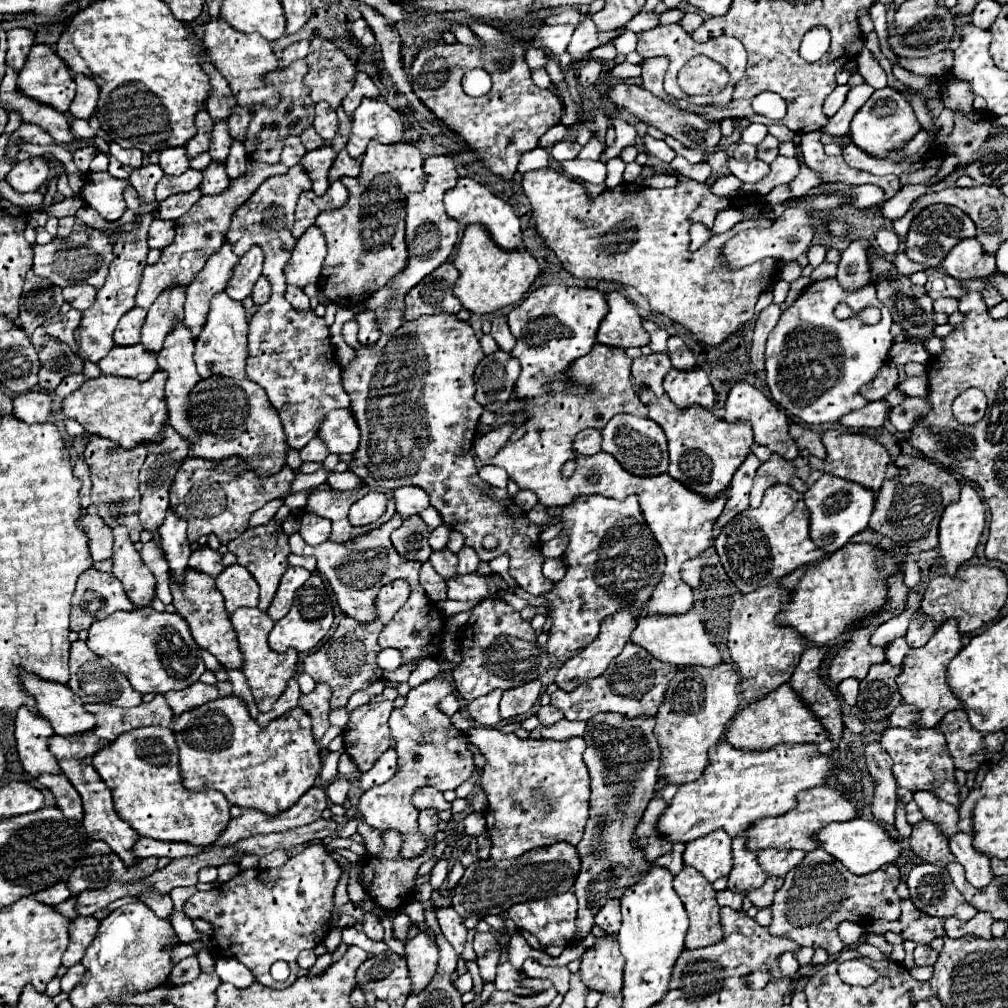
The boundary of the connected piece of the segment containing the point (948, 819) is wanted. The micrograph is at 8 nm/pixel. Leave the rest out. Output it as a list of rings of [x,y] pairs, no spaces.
[[[929,791],[915,793],[915,803],[919,805],[919,809],[925,815],[925,819],[939,827],[941,835],[951,839],[951,837],[955,837],[959,833],[959,827],[957,827],[959,811],[957,811],[957,807],[943,803],[935,795],[931,795]]]

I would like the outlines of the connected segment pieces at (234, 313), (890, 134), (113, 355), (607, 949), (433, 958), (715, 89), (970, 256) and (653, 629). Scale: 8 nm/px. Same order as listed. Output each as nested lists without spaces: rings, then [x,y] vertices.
[[[219,293],[211,299],[209,319],[203,327],[199,341],[195,343],[197,371],[203,379],[209,379],[213,375],[247,379],[247,375],[245,375],[247,357],[249,357],[249,351],[247,351],[247,313],[243,309],[243,303],[233,301],[227,293]]]
[[[885,87],[875,91],[865,105],[855,113],[851,127],[849,127],[849,135],[853,145],[857,145],[861,151],[865,151],[871,157],[877,159],[887,159],[887,155],[895,149],[901,149],[907,141],[911,141],[917,133],[921,131],[921,125],[909,105],[909,101],[899,95],[899,91]]]
[[[141,343],[131,345],[131,347],[119,347],[117,345],[97,365],[99,365],[103,375],[133,377],[133,379],[139,379],[139,381],[145,381],[155,371],[159,371],[155,355],[145,351]]]
[[[607,935],[595,941],[595,947],[587,949],[581,957],[581,981],[587,989],[619,995],[623,987],[623,955],[615,935]]]
[[[417,933],[417,937],[413,937],[405,945],[405,959],[409,967],[409,979],[411,979],[409,995],[417,995],[423,991],[423,987],[429,985],[437,969],[439,951],[435,941],[431,941],[425,933]]]
[[[697,55],[679,71],[679,85],[689,95],[717,95],[725,89],[729,73],[705,55]]]
[[[963,239],[947,253],[941,269],[955,279],[967,279],[967,273],[995,273],[997,265],[995,257],[987,255],[981,245],[967,247],[967,239]]]
[[[693,611],[683,615],[643,615],[637,619],[637,627],[631,635],[631,641],[647,649],[655,659],[663,663],[675,663],[677,667],[687,667],[687,665],[715,667],[721,663],[721,655],[717,647],[709,641],[699,615]]]

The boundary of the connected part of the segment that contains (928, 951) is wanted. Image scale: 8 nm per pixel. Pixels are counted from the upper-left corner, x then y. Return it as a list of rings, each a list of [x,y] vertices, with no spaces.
[[[917,945],[915,947],[915,965],[917,967],[935,965],[935,961],[937,961],[937,953],[929,945]]]

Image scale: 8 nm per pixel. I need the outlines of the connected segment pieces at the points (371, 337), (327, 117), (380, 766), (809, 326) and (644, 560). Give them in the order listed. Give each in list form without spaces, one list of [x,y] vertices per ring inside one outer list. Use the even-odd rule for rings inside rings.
[[[361,311],[355,315],[357,323],[359,323],[359,343],[361,345],[371,345],[379,339],[379,329],[375,327],[375,315],[371,315],[371,311]]]
[[[327,103],[315,105],[315,123],[313,123],[313,127],[325,141],[331,141],[337,135],[337,113]]]
[[[389,747],[389,751],[375,763],[375,767],[361,775],[361,779],[359,779],[361,789],[367,791],[375,785],[389,781],[395,775],[395,769],[397,769],[397,751],[393,747]]]
[[[833,277],[811,283],[801,297],[781,313],[777,327],[767,339],[767,385],[777,405],[809,425],[835,423],[845,413],[867,405],[867,401],[859,397],[859,387],[869,383],[887,361],[893,345],[889,333],[891,323],[891,313],[877,299],[873,283],[853,293],[841,289]],[[841,301],[853,309],[853,315],[843,321],[833,313]],[[869,305],[881,309],[883,317],[877,325],[867,325],[859,319],[859,311]]]
[[[601,495],[579,497],[571,507],[563,507],[561,521],[549,517],[547,507],[539,503],[527,515],[539,525],[563,523],[563,531],[569,535],[569,547],[563,553],[567,575],[551,593],[543,595],[553,603],[549,611],[549,655],[563,657],[565,653],[585,649],[599,635],[599,625],[605,617],[615,615],[623,607],[641,609],[651,599],[665,569],[665,555],[641,515],[637,497],[623,501]]]

